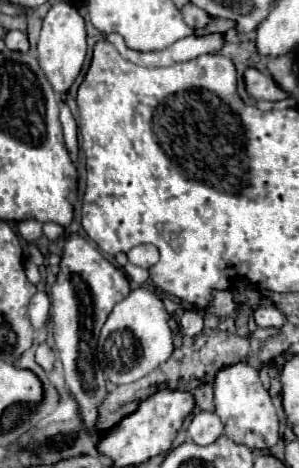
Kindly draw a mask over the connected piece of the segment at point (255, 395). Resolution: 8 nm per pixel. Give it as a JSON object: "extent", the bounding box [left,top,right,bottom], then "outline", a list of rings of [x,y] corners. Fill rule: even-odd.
{"extent":[213,363,279,449],"outline":[[[237,363],[221,369],[213,383],[215,387],[215,413],[225,425],[225,435],[249,449],[267,449],[279,441],[279,419],[271,403],[271,395],[263,389],[257,371],[251,365]]]}

